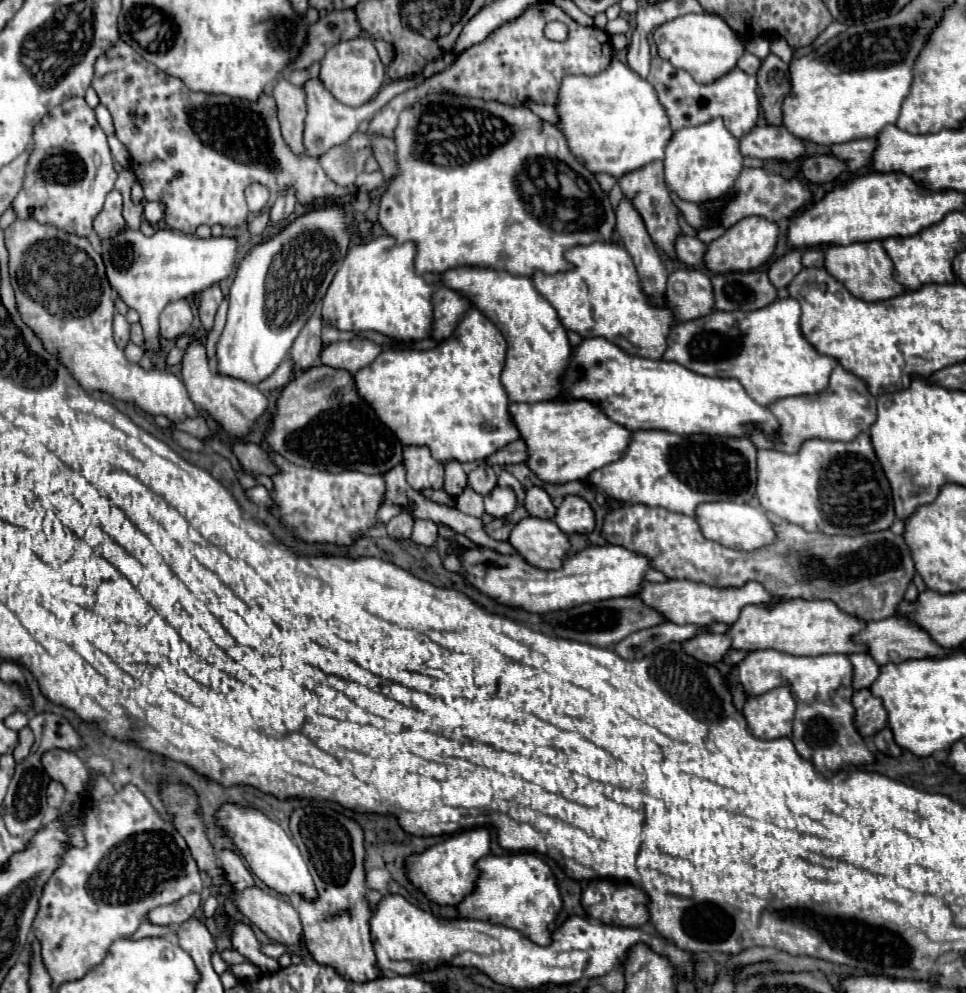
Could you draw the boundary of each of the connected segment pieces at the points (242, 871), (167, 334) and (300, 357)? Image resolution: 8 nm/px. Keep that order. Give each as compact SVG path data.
M222 849L222 851L218 853L218 857L220 857L220 861L222 861L220 865L224 867L228 881L232 883L232 887L234 887L236 891L254 885L252 873L248 871L248 867L244 865L242 857L240 857L236 851L232 851L232 849Z
M180 299L170 303L160 315L160 337L176 339L180 337L192 323L192 303L188 299Z
M312 315L288 353L290 361L294 363L294 371L304 371L304 369L310 369L312 365L316 365L318 355L322 351L320 333L322 333L322 319L320 319L320 315Z

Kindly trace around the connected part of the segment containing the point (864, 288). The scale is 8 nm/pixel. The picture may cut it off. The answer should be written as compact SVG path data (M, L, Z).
M856 241L850 245L830 245L824 251L824 269L836 277L854 297L864 301L884 301L904 293L904 287L892 277L892 261L880 241Z

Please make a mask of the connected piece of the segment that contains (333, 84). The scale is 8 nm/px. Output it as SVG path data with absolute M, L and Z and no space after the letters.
M356 37L348 41L340 41L322 59L320 69L320 81L326 85L326 89L344 105L360 107L376 97L384 83L384 65L380 61L380 55L376 53L376 47L370 37Z

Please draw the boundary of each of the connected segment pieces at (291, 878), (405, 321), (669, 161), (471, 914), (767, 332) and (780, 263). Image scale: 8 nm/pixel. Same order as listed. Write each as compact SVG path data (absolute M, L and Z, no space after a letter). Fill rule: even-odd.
M222 805L222 809L216 813L218 823L228 829L228 835L240 849L242 857L250 865L252 873L266 883L270 889L274 889L280 895L300 895L308 901L316 899L316 885L312 881L312 875L306 867L306 861L300 855L298 845L286 835L286 831L270 821L264 813L256 809L242 809L238 805Z
M388 235L374 237L366 243L354 245L344 257L328 293L322 301L322 319L340 331L378 331L398 341L420 341L430 335L432 323L432 285L428 285L414 271L414 243L396 245Z
M722 119L702 123L698 127L684 127L672 135L664 149L664 181L672 193L678 193L682 201L704 203L708 199L722 197L742 171L742 155L738 139L730 135Z
M510 853L500 857L486 855L476 863L476 869L480 869L480 877L476 879L472 893L460 901L458 915L492 925L506 925L520 931L536 945L548 945L550 925L562 909L560 891L550 867L534 853Z
M776 299L758 311L712 311L708 317L676 323L668 335L664 361L676 361L706 377L738 379L760 405L780 397L824 391L836 359L820 355L800 331L800 305L796 299Z
M790 251L786 253L784 257L776 259L770 267L768 267L768 279L772 281L772 285L776 285L778 289L784 285L788 285L794 275L802 269L802 263L800 263L800 251ZM784 281L784 283L782 283Z

